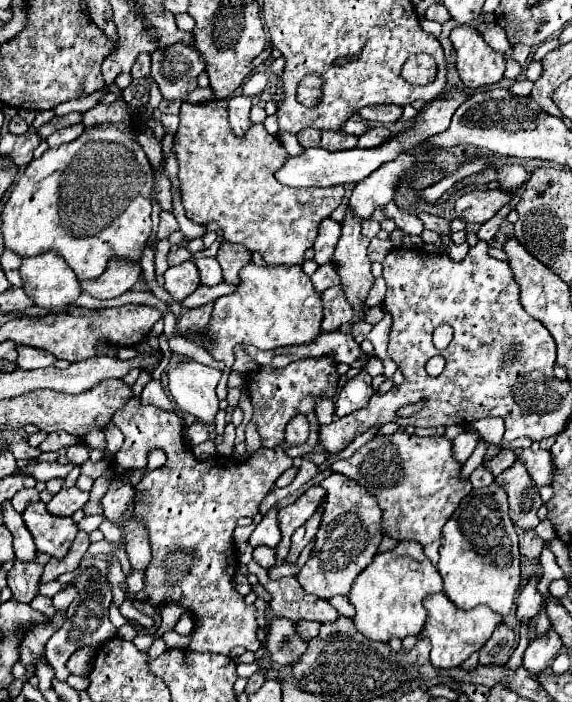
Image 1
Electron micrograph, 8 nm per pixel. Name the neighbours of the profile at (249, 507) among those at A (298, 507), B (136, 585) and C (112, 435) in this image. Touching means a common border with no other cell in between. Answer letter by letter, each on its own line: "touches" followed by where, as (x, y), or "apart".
A: apart
B: touches (144, 580)
C: touches (121, 434)

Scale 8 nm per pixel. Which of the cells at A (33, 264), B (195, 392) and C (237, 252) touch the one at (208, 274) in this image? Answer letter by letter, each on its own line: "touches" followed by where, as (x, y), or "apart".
A: apart
B: apart
C: touches (221, 268)

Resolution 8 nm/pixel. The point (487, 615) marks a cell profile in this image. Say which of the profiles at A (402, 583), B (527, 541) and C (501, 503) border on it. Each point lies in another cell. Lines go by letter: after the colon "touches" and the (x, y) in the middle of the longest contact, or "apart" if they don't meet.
A: touches (425, 608)
B: apart
C: touches (471, 608)

